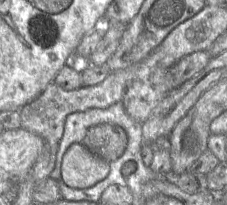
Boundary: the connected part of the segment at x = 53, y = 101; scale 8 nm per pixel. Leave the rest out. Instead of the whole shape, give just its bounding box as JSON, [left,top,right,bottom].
[19,66,135,185]

